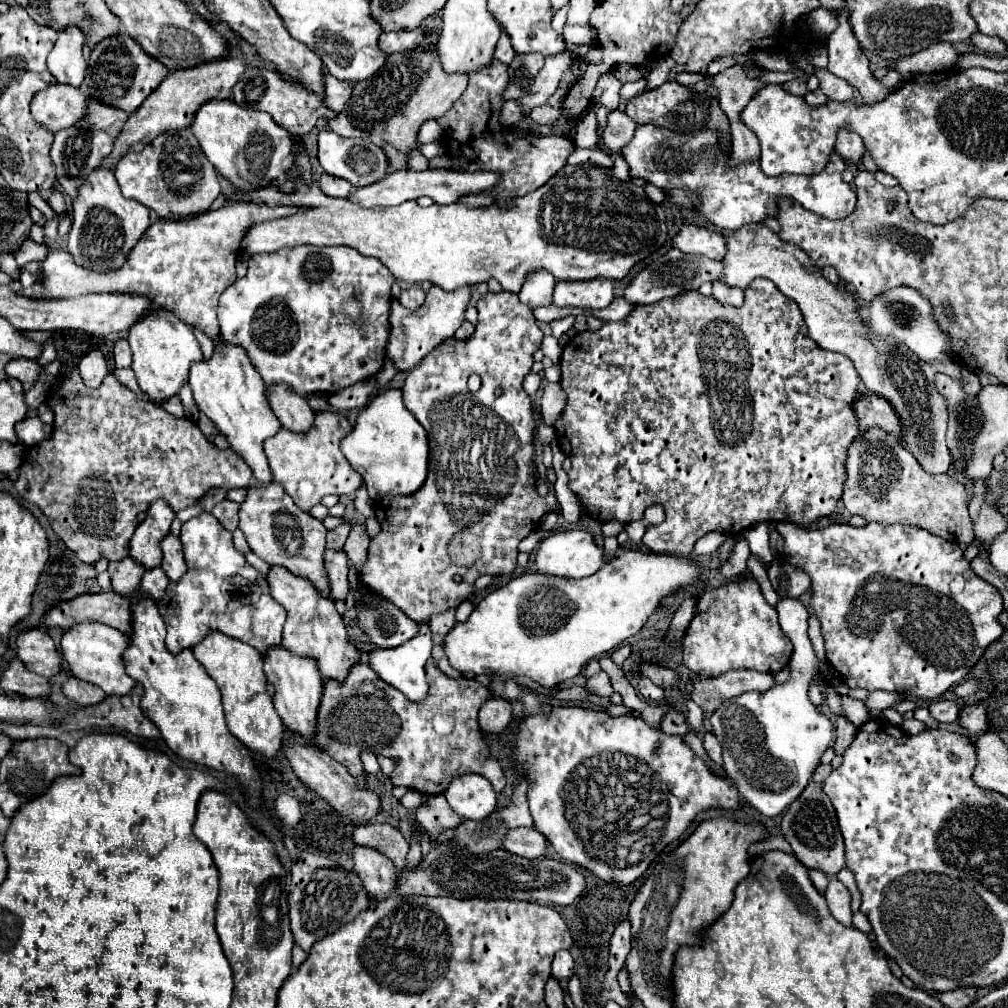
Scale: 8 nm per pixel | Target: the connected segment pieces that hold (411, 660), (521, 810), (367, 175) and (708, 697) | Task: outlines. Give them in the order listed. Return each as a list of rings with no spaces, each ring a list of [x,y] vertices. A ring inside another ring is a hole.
[[[428,624],[420,626],[420,634],[404,644],[400,644],[398,648],[376,648],[370,652],[368,656],[368,666],[390,686],[402,690],[410,700],[424,700],[428,694],[428,682],[426,682],[426,674],[424,674],[424,664],[430,658],[430,650],[432,650],[432,636],[430,636],[430,628]]]
[[[524,778],[514,786],[512,804],[492,812],[488,818],[480,822],[464,820],[456,828],[456,836],[460,836],[460,844],[466,844],[466,848],[476,854],[486,854],[496,848],[502,848],[502,840],[508,830],[520,826],[532,826],[526,792],[528,792],[528,780]]]
[[[320,130],[318,134],[318,162],[326,174],[346,178],[356,188],[368,186],[388,176],[388,162],[384,162],[384,154],[378,146],[372,146],[360,138],[342,138],[332,130]]]
[[[730,670],[716,678],[704,678],[694,684],[690,698],[708,714],[720,706],[720,702],[738,696],[748,690],[770,690],[774,686],[774,676],[758,670]]]

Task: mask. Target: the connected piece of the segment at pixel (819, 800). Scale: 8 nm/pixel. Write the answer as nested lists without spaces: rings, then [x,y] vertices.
[[[810,782],[802,794],[790,804],[782,818],[782,834],[790,842],[794,854],[806,868],[818,868],[826,874],[838,874],[844,864],[844,840],[836,822],[836,810],[822,792],[822,784]]]

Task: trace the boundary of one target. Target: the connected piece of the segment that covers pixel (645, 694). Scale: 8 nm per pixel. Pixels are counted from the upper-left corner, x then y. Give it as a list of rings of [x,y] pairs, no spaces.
[[[644,676],[639,678],[639,693],[643,698],[650,701],[666,699],[665,691]]]

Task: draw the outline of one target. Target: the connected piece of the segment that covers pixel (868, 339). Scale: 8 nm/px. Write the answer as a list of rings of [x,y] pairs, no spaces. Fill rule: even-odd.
[[[744,226],[736,230],[732,236],[728,236],[726,242],[728,254],[722,260],[724,282],[728,286],[744,290],[754,278],[772,280],[788,298],[792,298],[800,306],[814,342],[824,350],[846,354],[854,362],[866,394],[876,394],[890,402],[902,426],[902,444],[914,454],[920,466],[928,474],[944,474],[952,464],[952,456],[944,440],[948,410],[944,396],[936,390],[934,376],[938,372],[944,372],[962,380],[962,386],[968,392],[968,396],[976,396],[980,392],[982,386],[978,376],[956,362],[944,364],[920,360],[906,346],[872,336],[868,326],[860,320],[860,304],[856,302],[856,298],[850,292],[840,292],[838,286],[830,284],[822,276],[822,270],[808,258],[808,254],[802,248],[780,240],[778,234],[774,234],[768,226]]]

